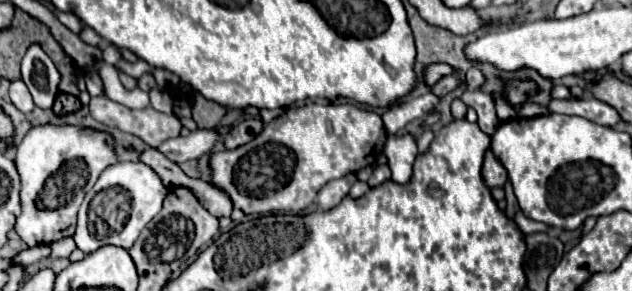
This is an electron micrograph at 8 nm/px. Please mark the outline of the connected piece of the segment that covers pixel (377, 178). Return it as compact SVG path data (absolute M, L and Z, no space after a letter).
M378 166L378 168L374 168L374 172L372 172L370 180L368 180L368 186L376 188L376 186L384 184L386 180L390 180L390 168L388 166Z

